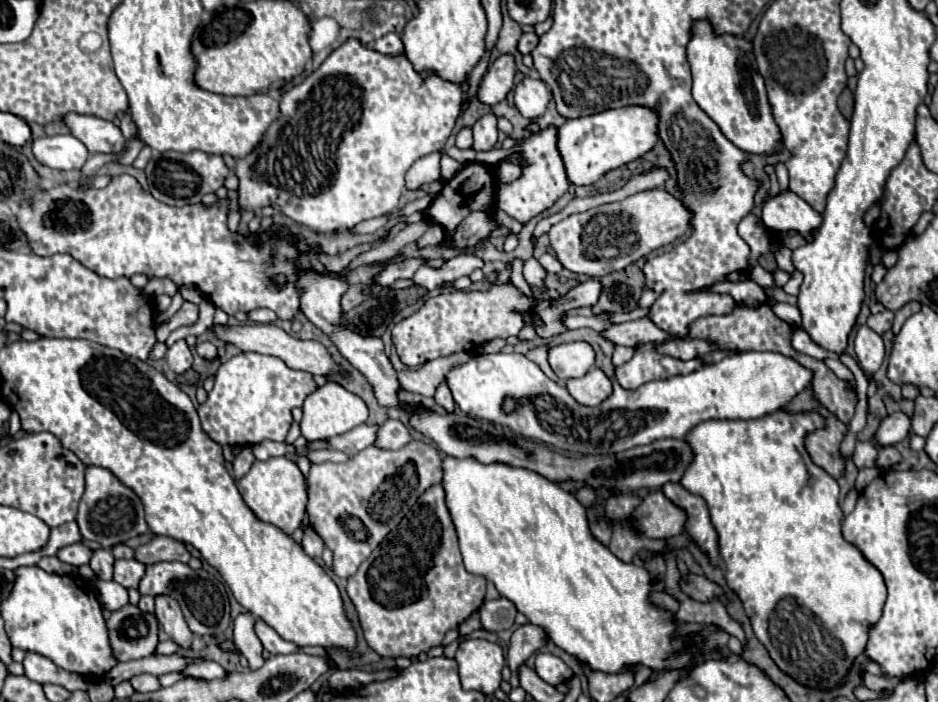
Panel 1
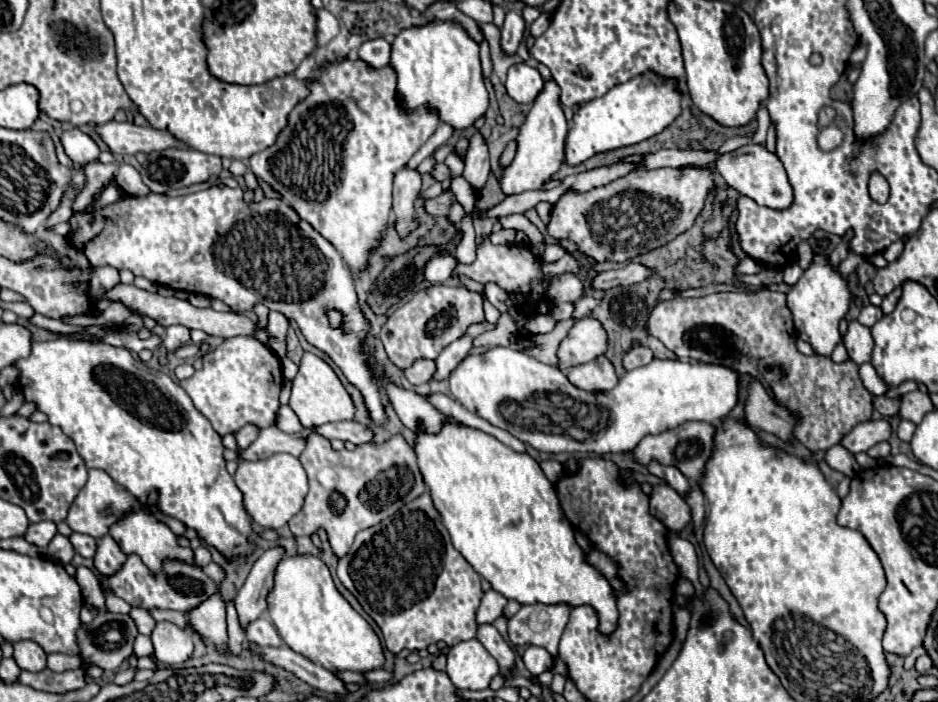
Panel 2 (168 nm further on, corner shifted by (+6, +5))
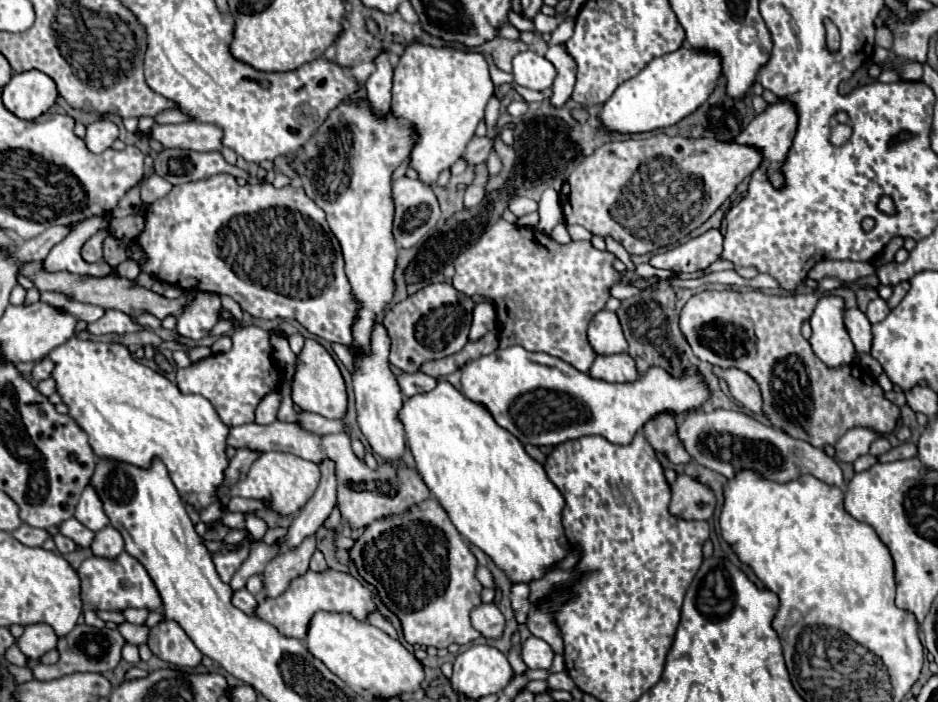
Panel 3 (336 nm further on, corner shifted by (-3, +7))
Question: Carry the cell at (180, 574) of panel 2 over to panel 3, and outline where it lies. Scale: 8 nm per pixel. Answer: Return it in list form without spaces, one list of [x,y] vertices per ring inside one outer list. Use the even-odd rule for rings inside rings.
[[[128,552],[118,554],[118,558],[86,558],[80,568],[76,570],[80,576],[80,598],[82,606],[88,610],[110,610],[110,612],[124,612],[126,608],[148,608],[156,610],[162,606],[158,590],[148,576],[146,568]]]

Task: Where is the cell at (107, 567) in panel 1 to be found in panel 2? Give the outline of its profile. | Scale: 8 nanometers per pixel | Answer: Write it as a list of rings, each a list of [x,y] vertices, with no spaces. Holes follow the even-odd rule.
[[[73,532],[73,534],[69,536],[69,540],[71,540],[75,552],[81,554],[83,558],[93,558],[93,556],[95,556],[95,552],[97,552],[97,542],[95,542],[95,538],[91,538],[91,536],[87,536],[87,534],[77,534],[77,532]]]

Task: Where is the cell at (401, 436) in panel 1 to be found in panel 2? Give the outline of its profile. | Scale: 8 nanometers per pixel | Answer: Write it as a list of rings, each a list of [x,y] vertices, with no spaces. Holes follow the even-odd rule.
[[[349,420],[349,422],[333,422],[333,424],[323,424],[319,428],[315,428],[321,436],[325,438],[339,438],[339,440],[349,440],[353,444],[367,444],[367,442],[373,442],[373,436],[375,432],[369,428],[369,426],[363,426],[355,420]]]

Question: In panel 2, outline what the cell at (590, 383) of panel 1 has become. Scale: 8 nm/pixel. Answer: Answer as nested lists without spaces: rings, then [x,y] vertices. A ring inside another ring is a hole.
[[[599,356],[587,364],[571,368],[567,378],[575,388],[587,392],[605,392],[615,388],[617,384],[617,374],[605,356]]]

